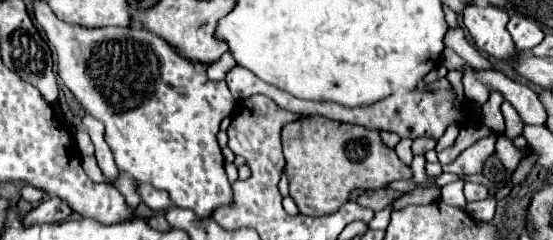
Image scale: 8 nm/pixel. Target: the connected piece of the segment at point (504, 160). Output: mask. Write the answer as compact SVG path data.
M500 134L498 140L496 140L496 156L498 156L500 164L502 164L504 170L508 172L508 174L512 174L512 172L516 170L520 158L522 158L528 150L530 150L530 148L526 148L526 150L510 148L510 140L508 140L504 134Z

